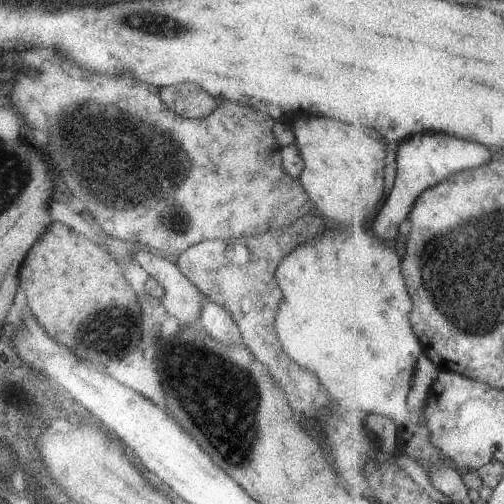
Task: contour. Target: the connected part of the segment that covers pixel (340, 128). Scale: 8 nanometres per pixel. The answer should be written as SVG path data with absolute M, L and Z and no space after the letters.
M325 116L295 118L291 126L303 162L298 181L315 204L315 212L339 226L363 224L376 215L390 189L389 180L385 188L387 142L367 136L361 126L353 128Z

